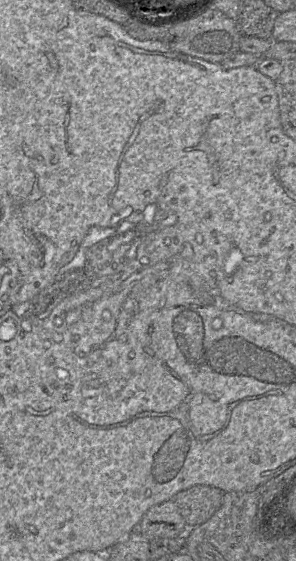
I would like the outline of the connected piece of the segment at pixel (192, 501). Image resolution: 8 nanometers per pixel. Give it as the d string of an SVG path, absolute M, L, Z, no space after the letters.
M194 485L171 498L177 505L187 527L194 528L207 521L221 506L223 492L213 486Z

